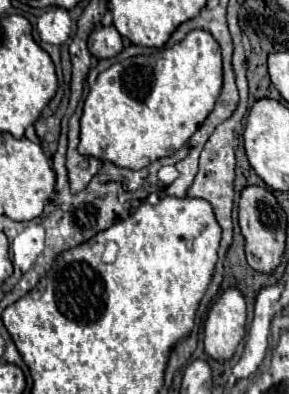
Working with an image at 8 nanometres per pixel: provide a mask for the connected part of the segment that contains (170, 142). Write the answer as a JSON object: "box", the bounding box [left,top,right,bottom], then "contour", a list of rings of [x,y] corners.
{"box":[78,30,220,170],"contour":[[[204,30],[188,32],[182,42],[170,48],[116,62],[98,74],[88,92],[80,118],[78,152],[130,170],[172,156],[212,112],[220,88],[220,46]]]}

